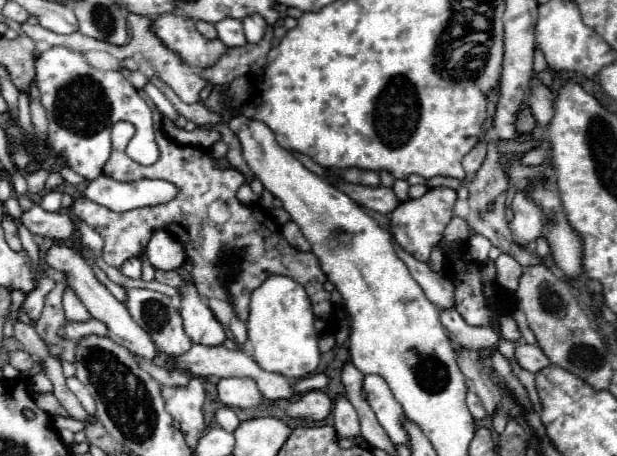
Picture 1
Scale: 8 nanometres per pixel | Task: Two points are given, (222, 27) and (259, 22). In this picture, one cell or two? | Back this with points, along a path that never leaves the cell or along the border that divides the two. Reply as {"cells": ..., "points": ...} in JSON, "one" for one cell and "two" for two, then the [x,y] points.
{"cells":"two","points":[[242,20],[244,34],[248,42]]}

